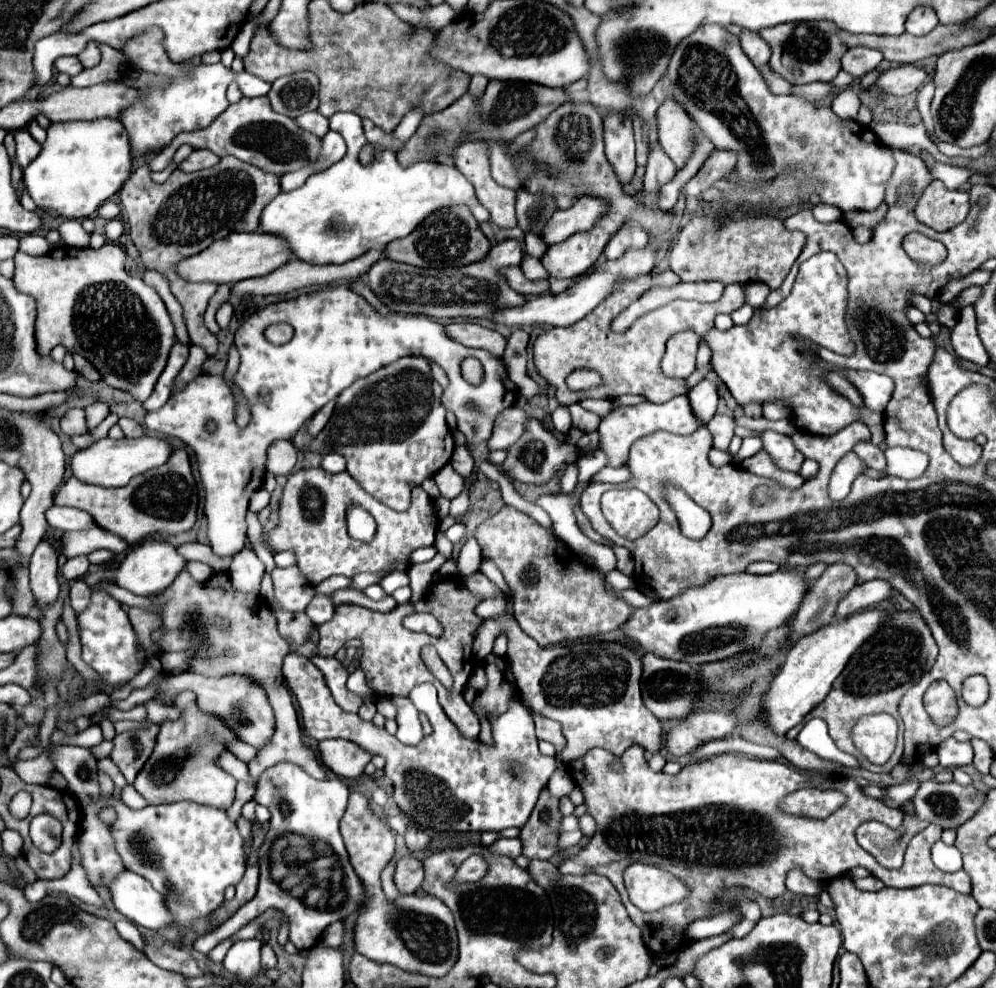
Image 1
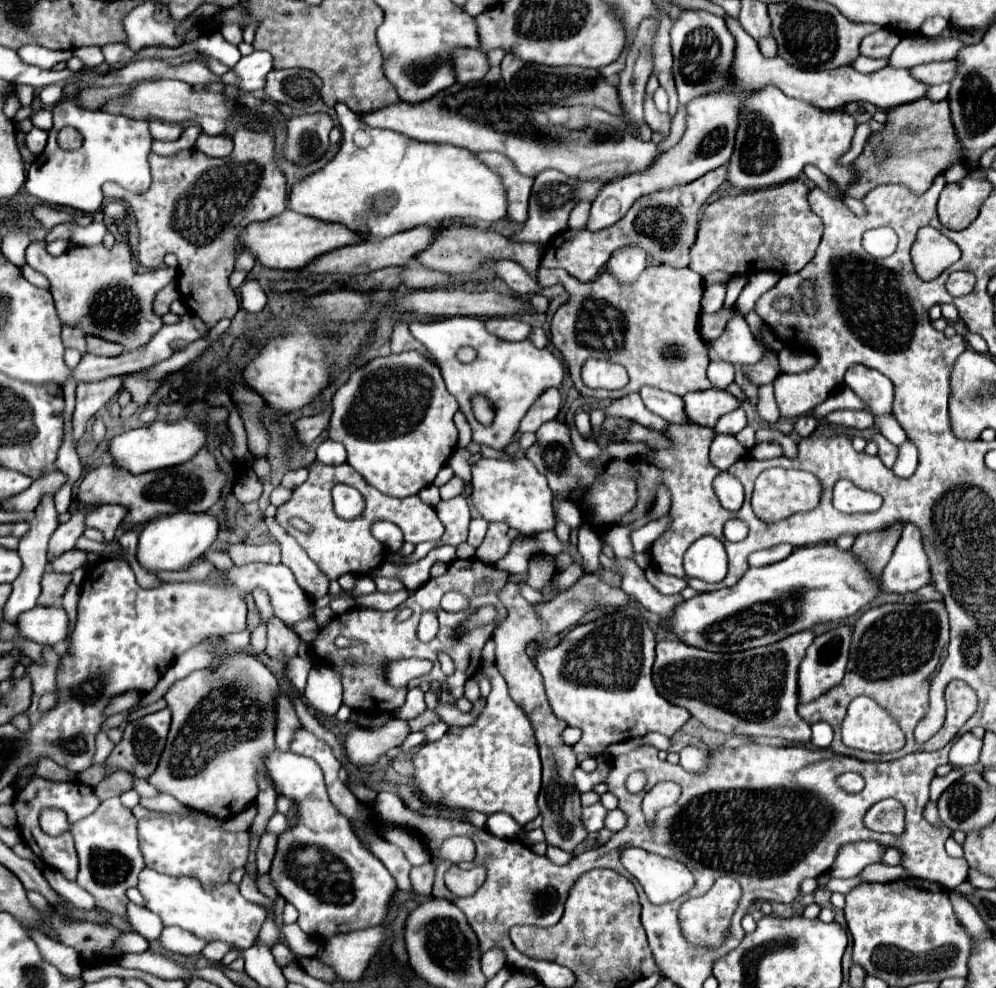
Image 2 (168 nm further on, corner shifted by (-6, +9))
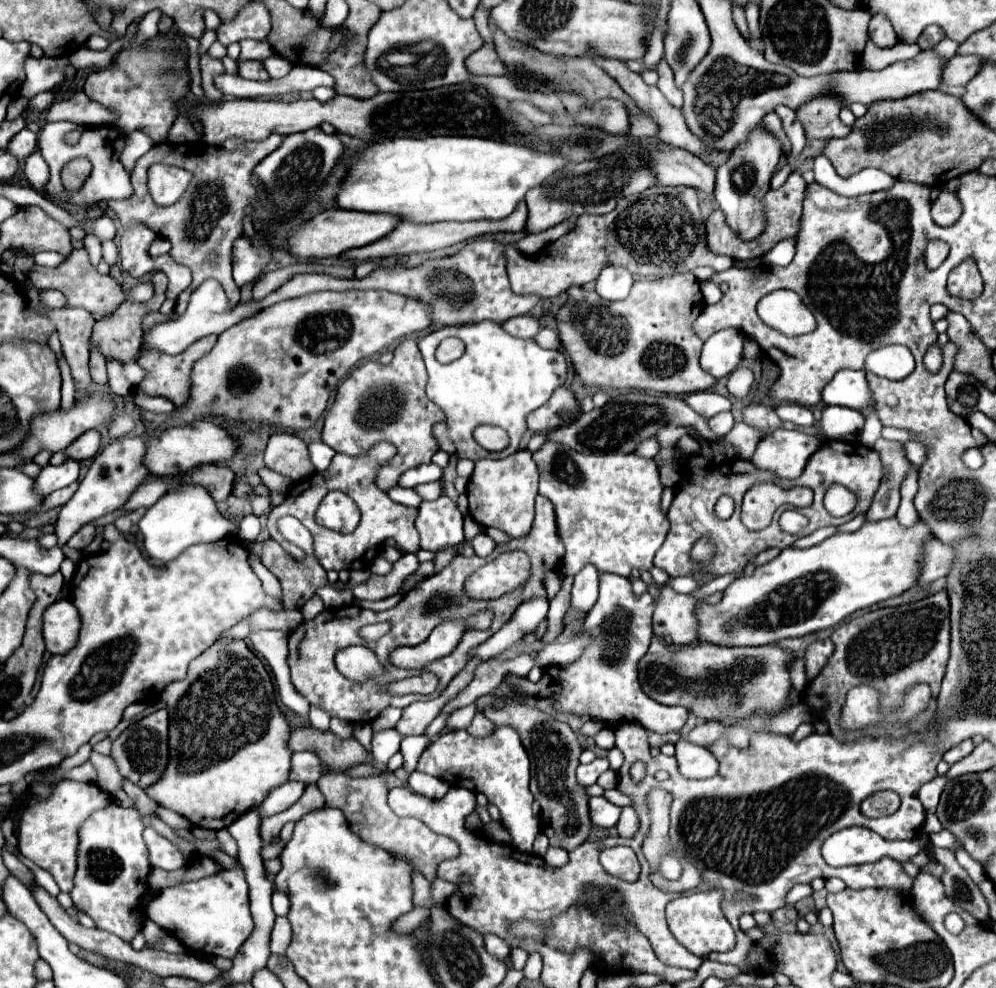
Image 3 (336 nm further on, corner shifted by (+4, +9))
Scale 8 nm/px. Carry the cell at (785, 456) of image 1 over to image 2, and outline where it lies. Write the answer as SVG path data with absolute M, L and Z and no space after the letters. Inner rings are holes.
M804 414L804 416L800 416L800 418L796 420L794 432L796 432L798 436L806 438L806 436L810 436L810 434L816 430L816 426L818 426L818 420L816 420L814 416L810 416L810 414Z

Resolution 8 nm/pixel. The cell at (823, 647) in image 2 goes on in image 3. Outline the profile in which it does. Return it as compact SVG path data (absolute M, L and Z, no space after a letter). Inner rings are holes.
M830 638L816 640L816 642L812 642L806 648L806 652L804 652L804 666L806 666L806 680L808 682L814 680L822 672L824 664L828 664L832 652L834 652L834 644L832 644Z

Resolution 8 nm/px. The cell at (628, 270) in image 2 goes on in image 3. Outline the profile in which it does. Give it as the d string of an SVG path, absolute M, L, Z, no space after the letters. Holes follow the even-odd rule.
M608 266L600 272L596 280L596 292L604 300L624 300L634 284L632 274L628 268L618 268L618 266Z

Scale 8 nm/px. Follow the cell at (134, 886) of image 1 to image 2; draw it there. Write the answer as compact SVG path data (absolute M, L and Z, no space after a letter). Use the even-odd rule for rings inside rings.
M144 868L140 872L138 890L146 898L146 908L158 914L164 926L178 926L208 942L220 940L240 950L246 950L254 944L266 920L266 910L254 902L248 902L240 894L238 884L232 884L230 880L224 884L214 884L212 890L204 890L202 882L196 878L188 878L188 876L176 878Z

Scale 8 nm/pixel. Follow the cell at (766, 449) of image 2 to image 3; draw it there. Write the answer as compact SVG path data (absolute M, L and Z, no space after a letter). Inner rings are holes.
M776 430L762 438L750 462L758 468L768 468L782 478L796 478L806 466L806 460L816 452L820 440L798 430Z

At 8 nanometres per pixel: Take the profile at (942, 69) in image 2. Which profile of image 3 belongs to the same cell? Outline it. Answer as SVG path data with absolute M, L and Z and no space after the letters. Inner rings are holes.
M954 56L942 66L942 84L964 86L978 72L978 56Z

